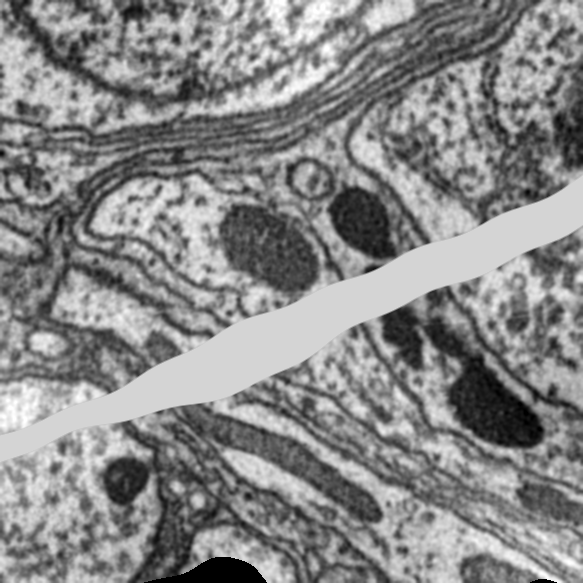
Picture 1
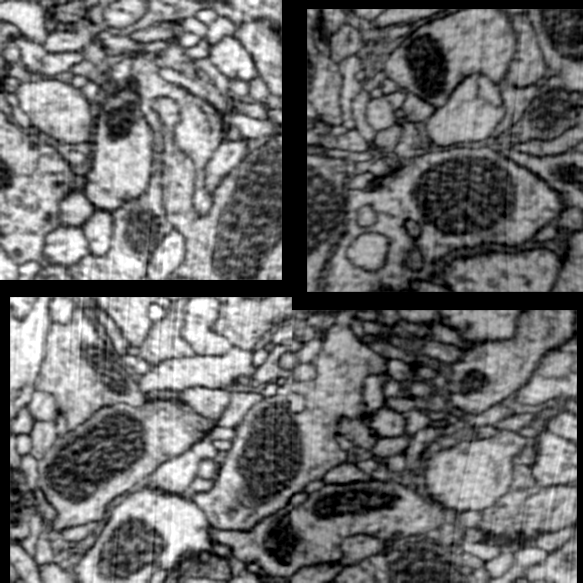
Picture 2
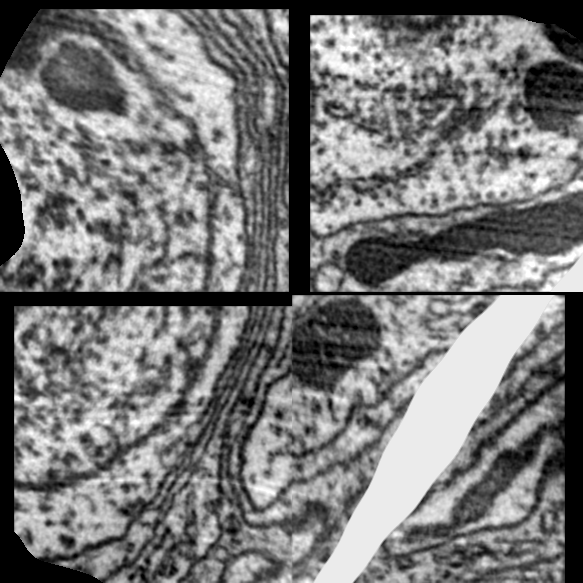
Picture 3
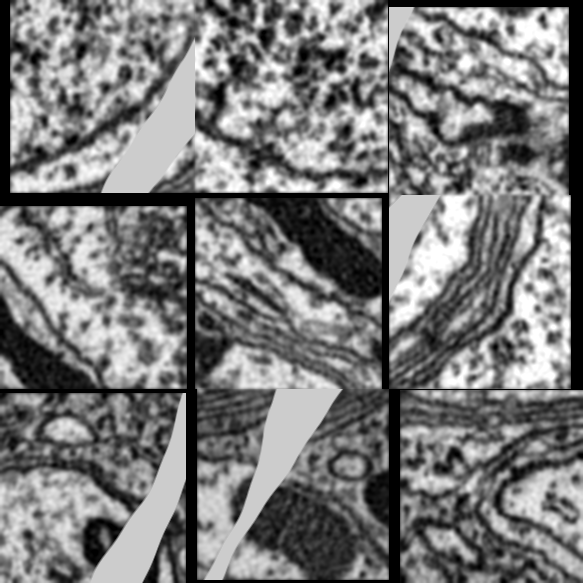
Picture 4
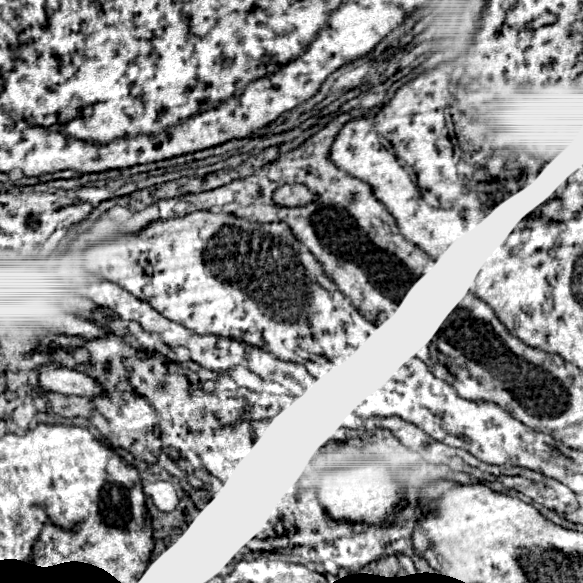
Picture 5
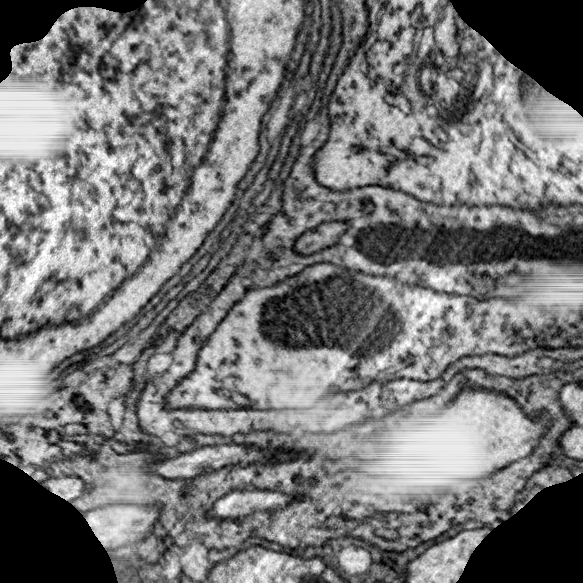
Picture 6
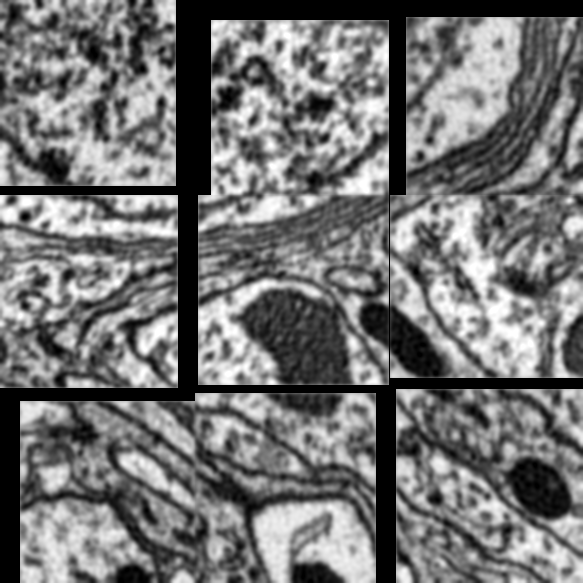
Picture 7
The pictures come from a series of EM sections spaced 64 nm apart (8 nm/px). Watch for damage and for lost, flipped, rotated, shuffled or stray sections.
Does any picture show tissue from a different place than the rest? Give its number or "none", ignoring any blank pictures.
2

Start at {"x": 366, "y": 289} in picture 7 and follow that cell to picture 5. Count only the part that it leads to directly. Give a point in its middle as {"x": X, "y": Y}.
{"x": 289, "y": 195}

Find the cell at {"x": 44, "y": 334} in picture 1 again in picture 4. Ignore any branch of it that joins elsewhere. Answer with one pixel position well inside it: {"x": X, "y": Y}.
{"x": 65, "y": 430}

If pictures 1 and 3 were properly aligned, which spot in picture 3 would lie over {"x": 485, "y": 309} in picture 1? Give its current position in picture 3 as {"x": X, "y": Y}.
{"x": 460, "y": 196}

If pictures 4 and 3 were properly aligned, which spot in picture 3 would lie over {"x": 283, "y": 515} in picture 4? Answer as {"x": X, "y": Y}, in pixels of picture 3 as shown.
{"x": 317, "y": 344}

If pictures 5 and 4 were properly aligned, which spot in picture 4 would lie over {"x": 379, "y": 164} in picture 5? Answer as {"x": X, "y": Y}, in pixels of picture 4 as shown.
{"x": 35, "y": 255}

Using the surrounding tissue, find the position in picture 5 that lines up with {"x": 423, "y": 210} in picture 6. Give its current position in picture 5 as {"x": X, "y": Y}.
{"x": 395, "y": 237}

